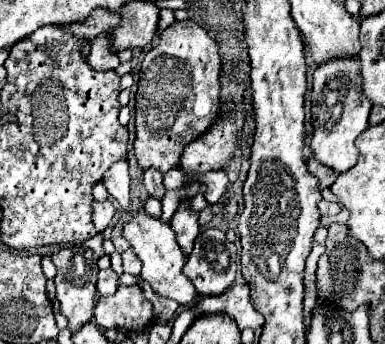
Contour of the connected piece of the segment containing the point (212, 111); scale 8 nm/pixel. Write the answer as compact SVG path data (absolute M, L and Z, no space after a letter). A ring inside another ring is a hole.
M175 20L159 34L153 48L143 58L135 94L137 140L133 152L143 170L149 166L159 172L175 168L185 144L213 124L221 108L219 68L217 42L209 38L205 28L193 24L193 20Z

